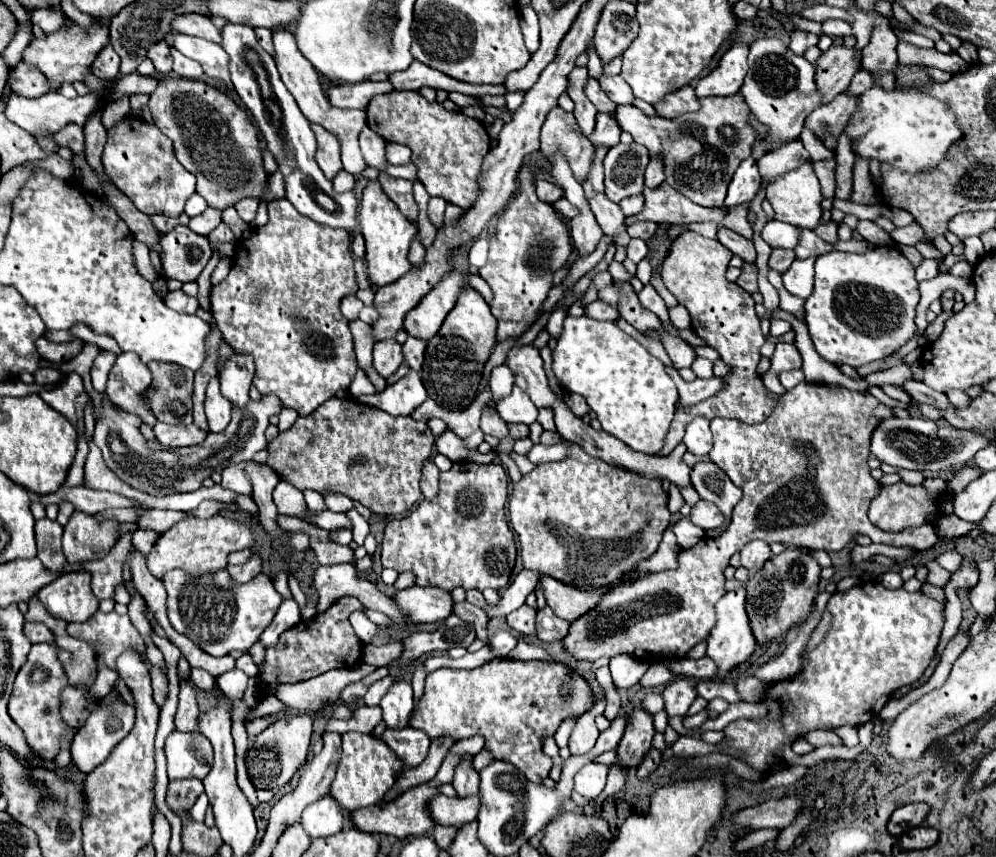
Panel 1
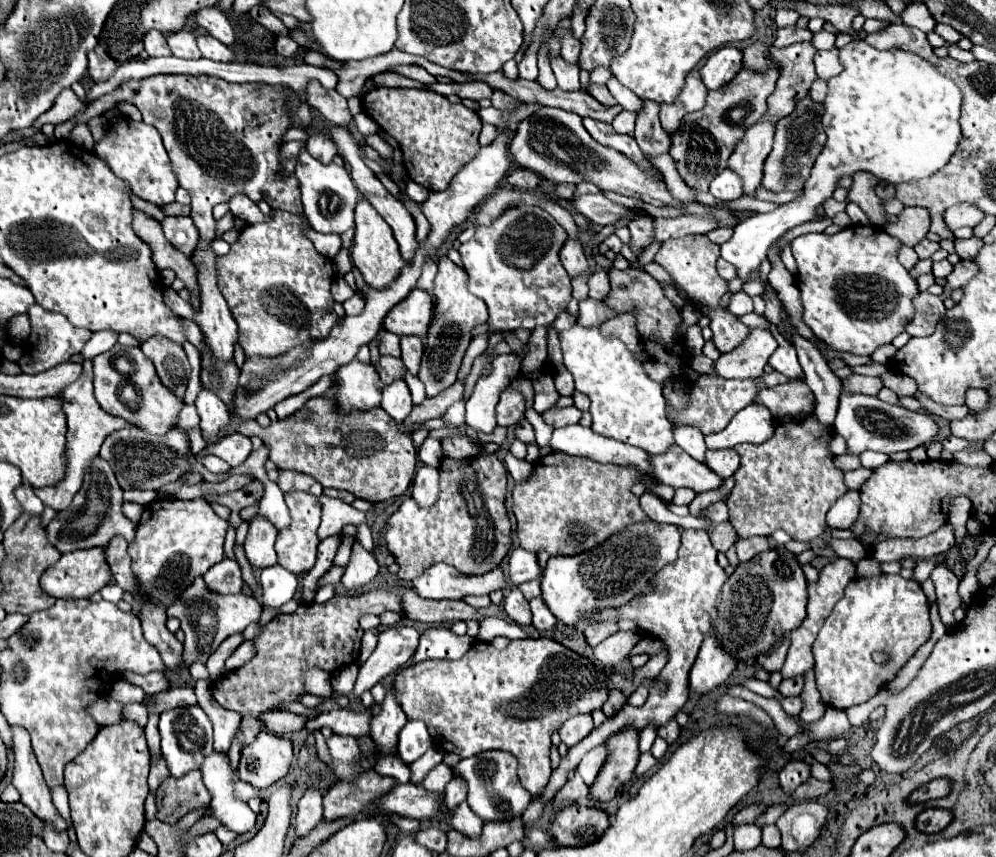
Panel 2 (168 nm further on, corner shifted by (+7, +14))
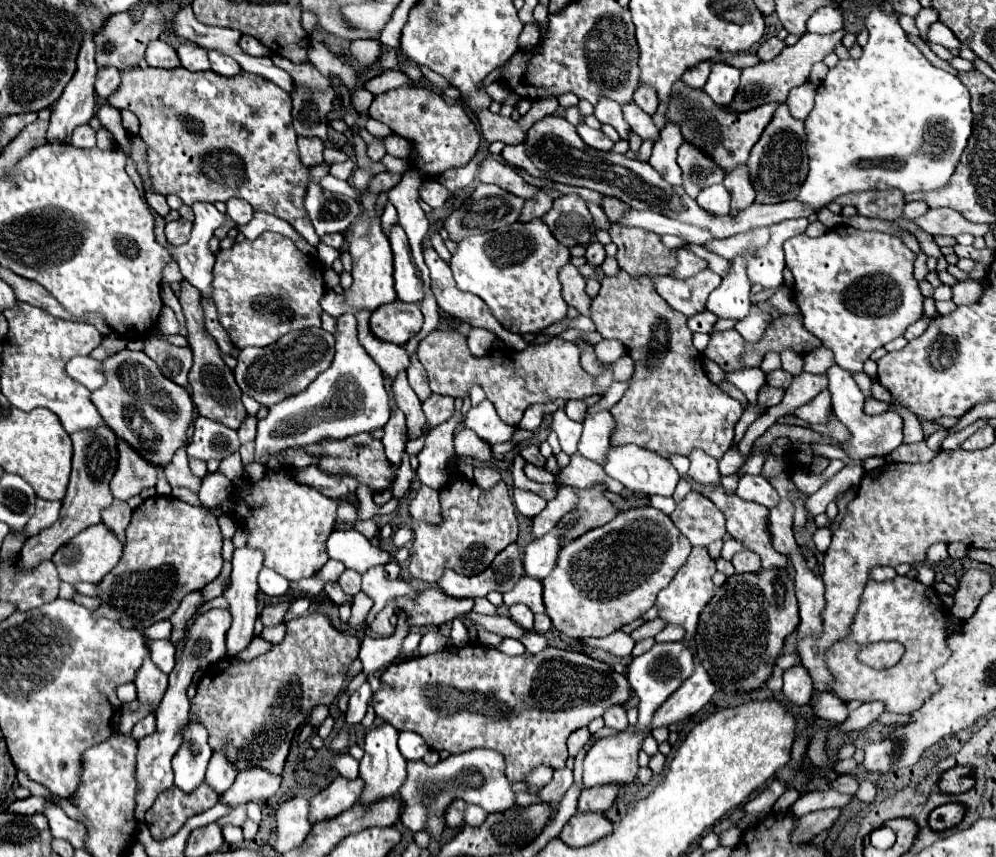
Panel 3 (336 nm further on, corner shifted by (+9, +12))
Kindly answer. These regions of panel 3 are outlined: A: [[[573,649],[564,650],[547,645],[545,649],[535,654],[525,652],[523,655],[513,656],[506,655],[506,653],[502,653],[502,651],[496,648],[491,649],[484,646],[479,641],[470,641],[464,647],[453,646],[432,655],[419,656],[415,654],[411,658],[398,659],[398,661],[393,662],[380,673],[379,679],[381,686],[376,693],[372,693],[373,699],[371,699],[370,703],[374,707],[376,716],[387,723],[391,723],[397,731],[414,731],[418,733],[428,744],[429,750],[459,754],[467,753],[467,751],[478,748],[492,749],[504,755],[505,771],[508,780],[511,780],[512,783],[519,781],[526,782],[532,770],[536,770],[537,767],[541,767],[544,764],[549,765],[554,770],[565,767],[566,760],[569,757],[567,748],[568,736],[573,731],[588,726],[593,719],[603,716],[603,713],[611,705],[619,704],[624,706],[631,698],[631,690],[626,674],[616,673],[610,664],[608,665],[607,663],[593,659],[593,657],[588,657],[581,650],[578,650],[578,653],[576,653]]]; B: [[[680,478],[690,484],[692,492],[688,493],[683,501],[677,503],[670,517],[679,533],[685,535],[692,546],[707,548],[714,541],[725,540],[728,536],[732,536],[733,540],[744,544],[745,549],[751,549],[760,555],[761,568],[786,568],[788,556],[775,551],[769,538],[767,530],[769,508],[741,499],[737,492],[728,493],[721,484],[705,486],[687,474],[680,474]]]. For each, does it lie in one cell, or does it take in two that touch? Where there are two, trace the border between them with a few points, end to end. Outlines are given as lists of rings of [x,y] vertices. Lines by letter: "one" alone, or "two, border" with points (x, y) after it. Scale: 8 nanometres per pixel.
A: one
B: two, border (692, 492), (703, 495), (723, 514), (728, 535)

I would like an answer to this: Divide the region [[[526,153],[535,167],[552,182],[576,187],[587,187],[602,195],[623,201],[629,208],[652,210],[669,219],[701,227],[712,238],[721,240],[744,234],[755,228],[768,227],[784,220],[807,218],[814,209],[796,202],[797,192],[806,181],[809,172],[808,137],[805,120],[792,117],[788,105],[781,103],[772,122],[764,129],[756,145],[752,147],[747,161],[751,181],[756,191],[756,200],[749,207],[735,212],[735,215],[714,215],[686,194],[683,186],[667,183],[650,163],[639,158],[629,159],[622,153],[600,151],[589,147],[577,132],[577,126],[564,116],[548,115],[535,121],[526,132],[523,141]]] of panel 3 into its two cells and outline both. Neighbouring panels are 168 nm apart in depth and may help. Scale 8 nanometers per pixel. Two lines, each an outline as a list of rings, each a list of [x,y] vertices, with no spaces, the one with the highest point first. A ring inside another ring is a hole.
[[[781,103],[772,122],[764,129],[747,161],[751,181],[756,191],[755,203],[776,204],[796,200],[797,192],[806,181],[809,172],[808,137],[805,120],[792,117],[788,105]]]
[[[548,115],[540,121],[535,121],[526,132],[523,141],[526,153],[535,167],[540,169],[552,182],[563,183],[576,187],[587,187],[598,191],[602,195],[623,201],[629,208],[639,210],[652,210],[669,219],[701,227],[708,231],[712,238],[721,240],[734,235],[744,234],[755,228],[768,227],[784,220],[807,218],[814,209],[796,202],[796,200],[783,201],[776,204],[752,203],[749,207],[735,212],[735,215],[714,215],[686,194],[683,186],[674,186],[667,183],[663,177],[654,170],[650,163],[639,158],[629,159],[622,153],[600,151],[589,147],[577,132],[577,126],[569,123],[564,116]]]

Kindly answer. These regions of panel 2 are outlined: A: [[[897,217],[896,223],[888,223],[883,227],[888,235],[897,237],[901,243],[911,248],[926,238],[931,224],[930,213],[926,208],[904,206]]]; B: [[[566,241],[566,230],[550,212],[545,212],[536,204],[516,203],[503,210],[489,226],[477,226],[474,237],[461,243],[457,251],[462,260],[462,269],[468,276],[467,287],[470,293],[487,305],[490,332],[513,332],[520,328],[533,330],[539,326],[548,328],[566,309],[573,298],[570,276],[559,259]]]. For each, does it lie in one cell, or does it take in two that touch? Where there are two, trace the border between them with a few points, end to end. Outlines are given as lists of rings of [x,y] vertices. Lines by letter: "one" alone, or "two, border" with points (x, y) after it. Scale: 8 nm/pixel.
A: one
B: one

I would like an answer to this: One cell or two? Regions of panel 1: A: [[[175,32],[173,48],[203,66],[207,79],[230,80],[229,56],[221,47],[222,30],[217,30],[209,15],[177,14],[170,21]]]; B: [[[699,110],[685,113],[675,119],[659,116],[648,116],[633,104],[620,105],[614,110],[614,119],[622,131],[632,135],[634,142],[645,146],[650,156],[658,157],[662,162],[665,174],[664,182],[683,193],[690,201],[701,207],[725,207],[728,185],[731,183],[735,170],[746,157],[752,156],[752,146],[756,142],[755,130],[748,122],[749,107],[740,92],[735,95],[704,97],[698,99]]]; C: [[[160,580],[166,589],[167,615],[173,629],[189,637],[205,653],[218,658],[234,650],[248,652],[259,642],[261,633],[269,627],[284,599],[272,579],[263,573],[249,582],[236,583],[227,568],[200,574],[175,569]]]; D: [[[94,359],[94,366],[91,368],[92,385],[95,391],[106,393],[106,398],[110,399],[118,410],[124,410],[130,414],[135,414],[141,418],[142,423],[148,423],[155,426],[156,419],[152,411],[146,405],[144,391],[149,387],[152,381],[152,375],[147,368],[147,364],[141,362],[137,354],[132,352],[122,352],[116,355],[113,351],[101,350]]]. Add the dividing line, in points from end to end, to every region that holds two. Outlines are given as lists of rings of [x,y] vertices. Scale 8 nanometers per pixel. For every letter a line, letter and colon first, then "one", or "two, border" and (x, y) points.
A: two, border (175, 32), (200, 36), (219, 44)
B: one
C: one
D: two, border (118, 355), (108, 371), (104, 392)

